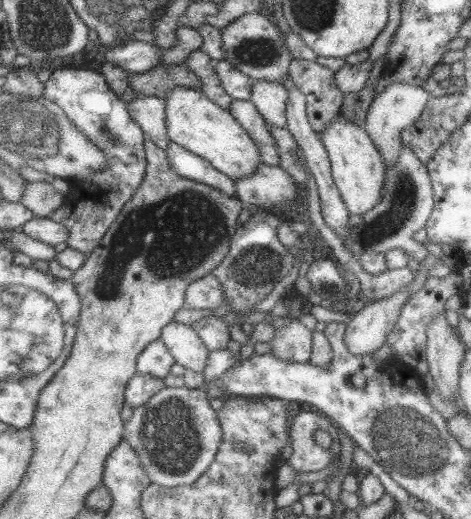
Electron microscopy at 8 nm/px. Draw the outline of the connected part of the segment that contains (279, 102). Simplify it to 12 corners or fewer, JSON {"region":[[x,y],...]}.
{"region":[[258,81],[251,101],[269,127],[286,128],[288,91]]}

